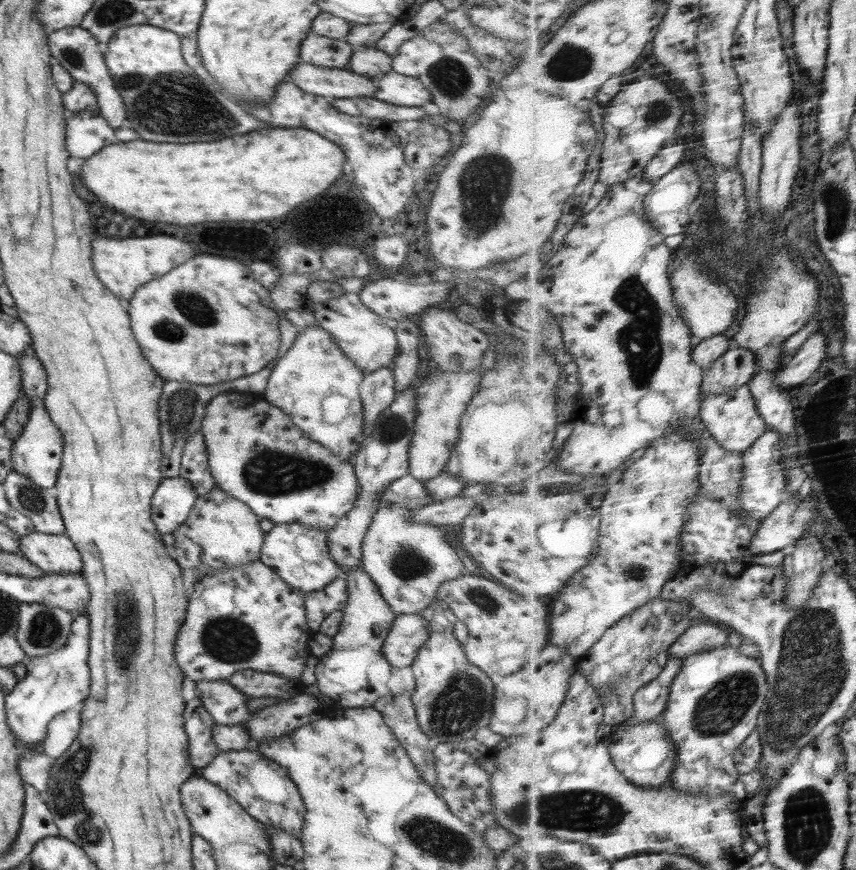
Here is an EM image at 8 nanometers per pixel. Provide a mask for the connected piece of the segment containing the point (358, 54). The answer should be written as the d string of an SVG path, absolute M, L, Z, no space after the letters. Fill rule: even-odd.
M376 46L353 48L353 54L346 67L356 74L372 78L380 72L388 72L391 68L392 57L380 51Z

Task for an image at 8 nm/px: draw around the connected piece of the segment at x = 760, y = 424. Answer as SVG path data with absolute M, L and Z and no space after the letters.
M748 385L735 388L726 394L705 394L701 410L702 418L705 420L714 438L733 454L747 451L752 448L761 436L769 431L769 424L758 410L757 398L753 395L752 387Z

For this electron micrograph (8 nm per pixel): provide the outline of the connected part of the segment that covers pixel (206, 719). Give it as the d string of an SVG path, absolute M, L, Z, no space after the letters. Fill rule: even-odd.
M198 697L185 704L183 719L183 727L188 737L190 764L199 771L210 764L220 752L212 735L216 722Z

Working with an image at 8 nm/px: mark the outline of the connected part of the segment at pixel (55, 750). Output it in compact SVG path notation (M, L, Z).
M69 710L51 718L47 724L46 740L43 742L43 752L52 759L64 754L72 742L76 740L82 724L80 712Z

